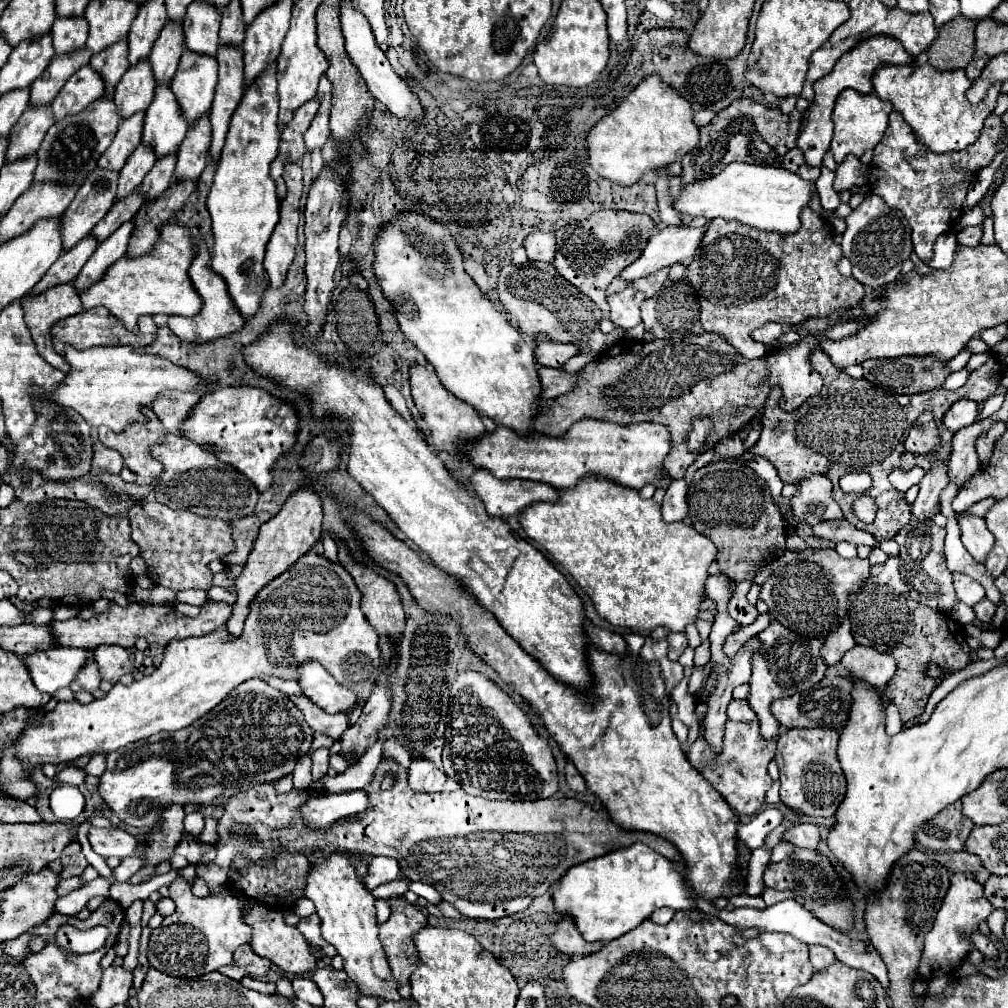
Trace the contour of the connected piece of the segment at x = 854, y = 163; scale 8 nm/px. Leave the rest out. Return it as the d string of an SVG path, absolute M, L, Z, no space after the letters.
M850 155L844 157L844 161L836 167L836 179L834 179L834 189L840 193L844 189L850 189L854 185L862 187L868 183L868 167L860 163L858 157Z

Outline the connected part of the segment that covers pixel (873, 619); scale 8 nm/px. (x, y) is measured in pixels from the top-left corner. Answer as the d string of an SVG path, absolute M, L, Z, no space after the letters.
M890 557L882 565L872 565L868 579L856 593L850 595L848 617L852 623L852 635L858 645L886 651L896 659L896 673L886 687L886 697L900 709L902 721L918 717L930 693L938 683L924 677L922 667L928 661L936 661L946 669L946 675L964 669L970 663L970 647L964 641L964 627L928 605L922 605L910 597L910 591L900 577L900 559Z

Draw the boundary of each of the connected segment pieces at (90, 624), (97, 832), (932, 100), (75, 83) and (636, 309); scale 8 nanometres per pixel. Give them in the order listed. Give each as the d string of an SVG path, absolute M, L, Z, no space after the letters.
M208 601L202 605L198 617L186 617L174 609L174 605L138 605L130 603L128 607L120 607L118 603L110 603L108 611L96 613L90 619L68 619L68 621L52 621L52 633L56 647L74 647L74 649L90 649L94 651L100 645L120 645L120 647L134 647L138 637L146 637L150 641L150 657L154 659L154 667L162 663L162 653L166 645L174 639L186 637L202 637L220 627L224 627L226 619L230 617L232 607L224 601Z
M88 829L88 841L92 849L102 857L130 857L138 853L140 843L134 835L126 833L124 829Z
M882 65L874 73L874 91L880 99L890 101L896 111L900 111L906 123L914 129L916 137L934 153L960 151L970 147L984 125L984 119L994 111L996 99L1000 95L1000 81L990 85L986 97L978 105L970 105L966 99L966 89L970 79L964 69L940 71L932 65Z
M84 65L68 79L68 83L62 87L62 91L52 101L54 117L62 119L70 113L78 113L86 109L92 101L104 97L104 89L106 85L102 77L94 73L90 65Z
M628 285L620 293L612 293L606 297L610 305L610 319L614 325L632 329L640 323L640 303L646 299L642 291L636 291L632 285Z

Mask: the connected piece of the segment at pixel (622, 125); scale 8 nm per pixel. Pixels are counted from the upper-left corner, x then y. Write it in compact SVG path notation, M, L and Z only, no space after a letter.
M648 75L622 99L618 109L590 129L584 147L588 151L588 163L600 177L620 185L632 185L644 171L660 169L682 159L696 143L698 127L692 121L690 101L658 75Z

